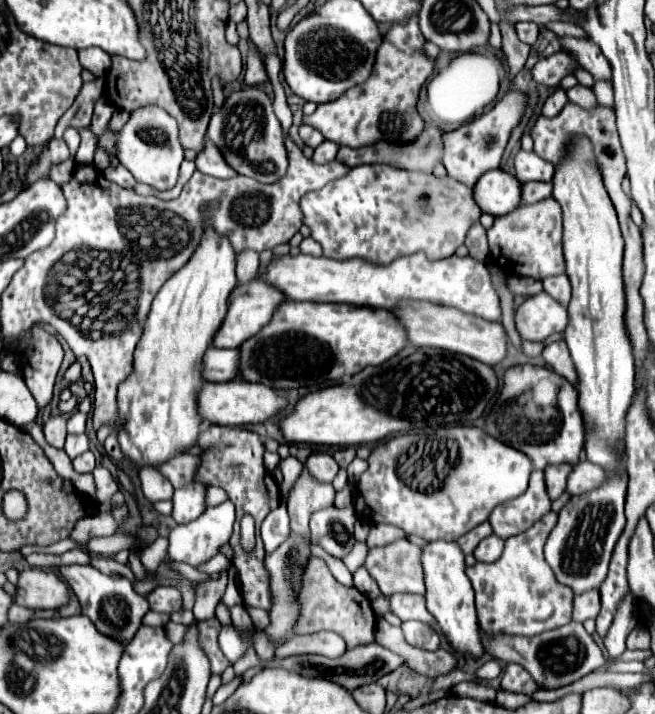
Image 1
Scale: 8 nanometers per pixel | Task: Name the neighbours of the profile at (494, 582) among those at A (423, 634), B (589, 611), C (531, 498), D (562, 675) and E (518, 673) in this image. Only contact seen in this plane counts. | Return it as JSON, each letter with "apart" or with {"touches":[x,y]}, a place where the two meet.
{"A":"apart","B":{"touches":[572,607]},"C":{"touches":[529,527]},"D":{"touches":[523,635]},"E":"apart"}

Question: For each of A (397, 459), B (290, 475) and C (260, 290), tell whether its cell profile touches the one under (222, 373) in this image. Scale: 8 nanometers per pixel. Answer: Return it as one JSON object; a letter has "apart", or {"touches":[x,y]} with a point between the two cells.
{"A":"apart","B":"apart","C":{"touches":[223,347]}}

